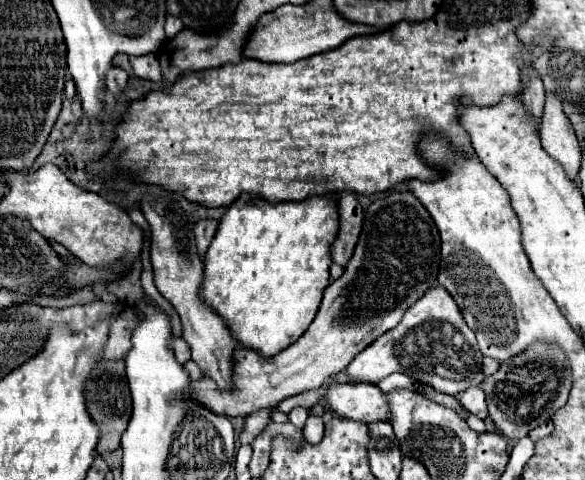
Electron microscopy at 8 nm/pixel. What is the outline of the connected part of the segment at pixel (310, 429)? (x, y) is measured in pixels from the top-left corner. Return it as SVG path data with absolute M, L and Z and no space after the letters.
M309 409L309 421L305 423L305 429L303 429L303 435L309 443L319 443L321 437L323 437L323 419L313 415L313 411Z

